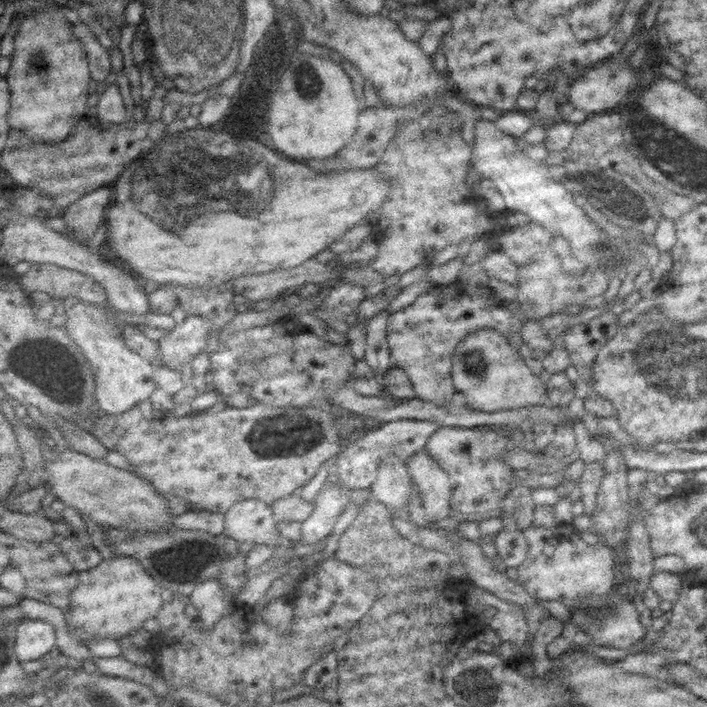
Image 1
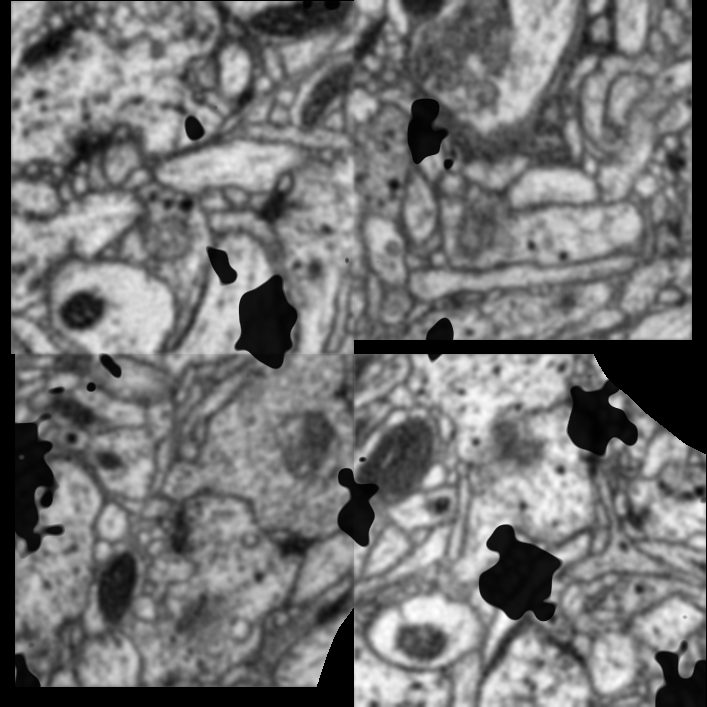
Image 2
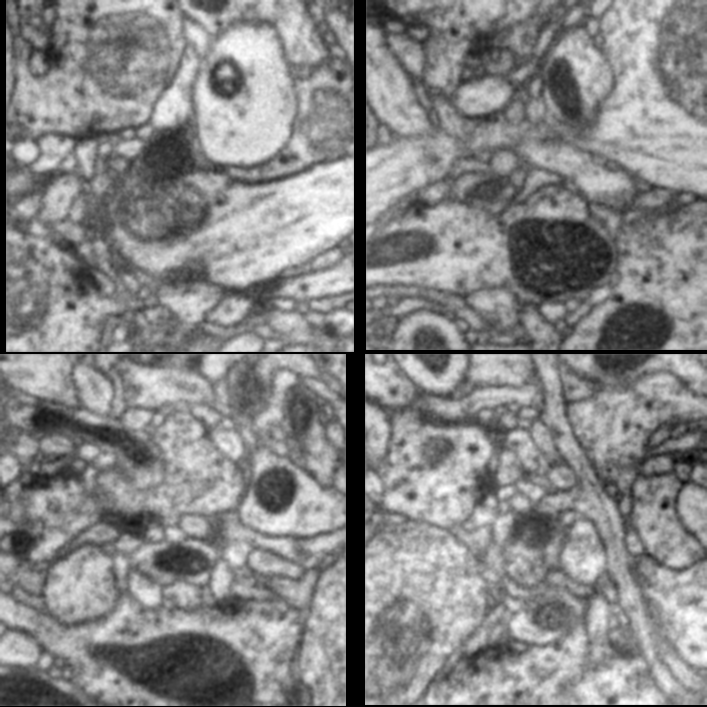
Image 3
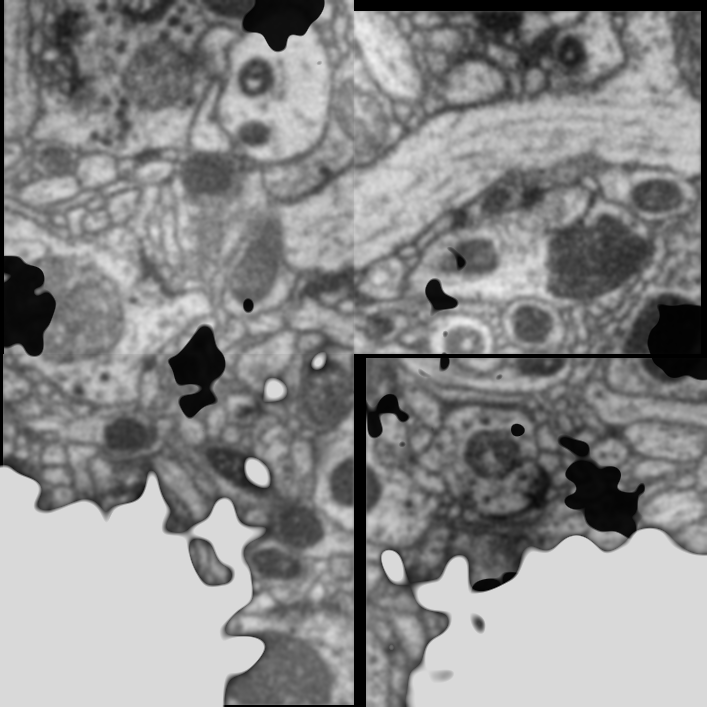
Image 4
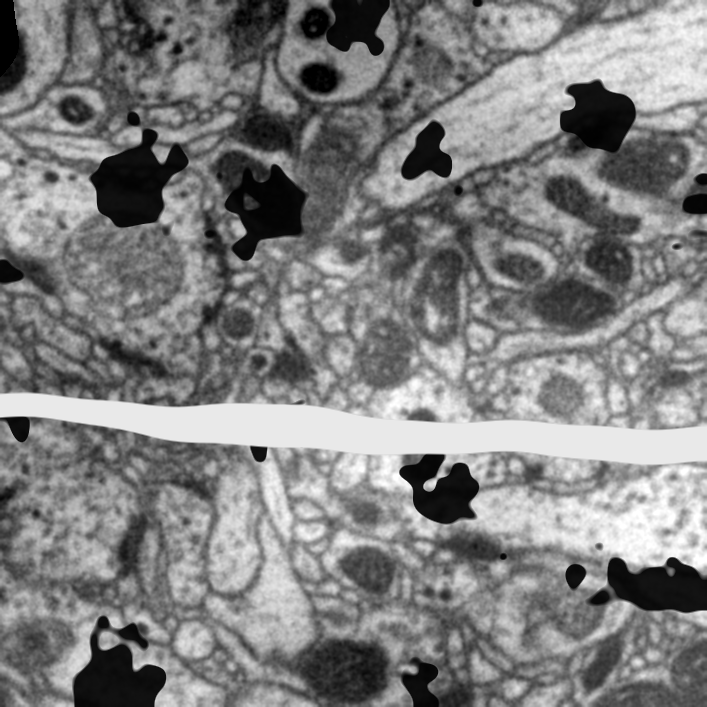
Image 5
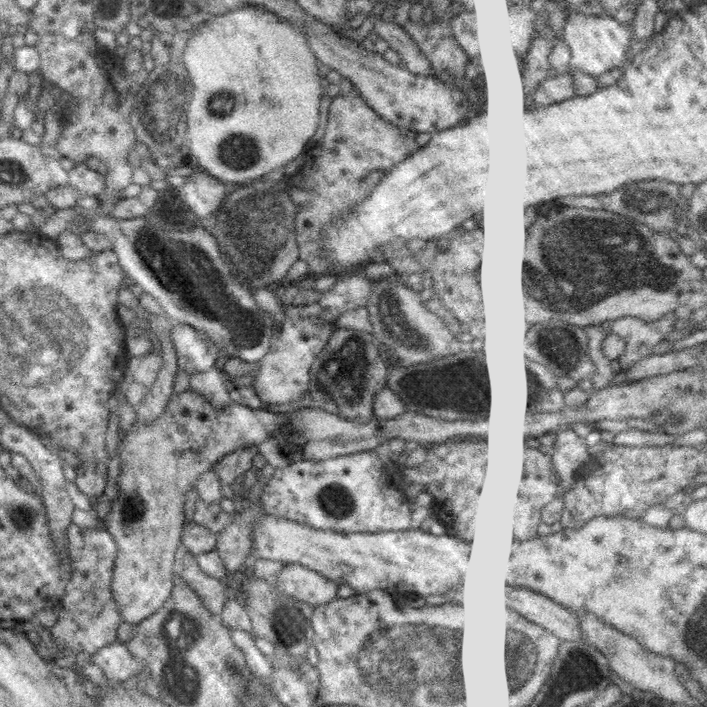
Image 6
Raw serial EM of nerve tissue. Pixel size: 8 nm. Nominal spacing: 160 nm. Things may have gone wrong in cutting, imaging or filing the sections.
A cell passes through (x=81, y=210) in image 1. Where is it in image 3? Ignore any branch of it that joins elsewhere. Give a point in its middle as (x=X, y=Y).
(x=61, y=191)

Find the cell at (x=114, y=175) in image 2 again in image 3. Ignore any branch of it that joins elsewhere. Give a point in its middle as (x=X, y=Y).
(x=411, y=53)

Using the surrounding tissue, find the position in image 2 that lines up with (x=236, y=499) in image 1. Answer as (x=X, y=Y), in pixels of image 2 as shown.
(x=86, y=544)

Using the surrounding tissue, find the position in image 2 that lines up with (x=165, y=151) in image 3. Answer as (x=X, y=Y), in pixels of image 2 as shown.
(x=421, y=8)

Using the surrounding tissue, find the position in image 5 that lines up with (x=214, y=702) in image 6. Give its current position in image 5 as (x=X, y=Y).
(x=307, y=667)

